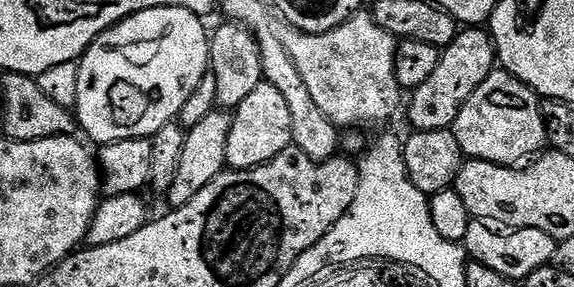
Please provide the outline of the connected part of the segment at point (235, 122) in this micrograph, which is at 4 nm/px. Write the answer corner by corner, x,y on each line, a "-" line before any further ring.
261,82
231,115
229,145
225,148
227,167
233,171
248,171
265,165
292,146
292,137
293,117
289,117
289,108
282,93
275,86

